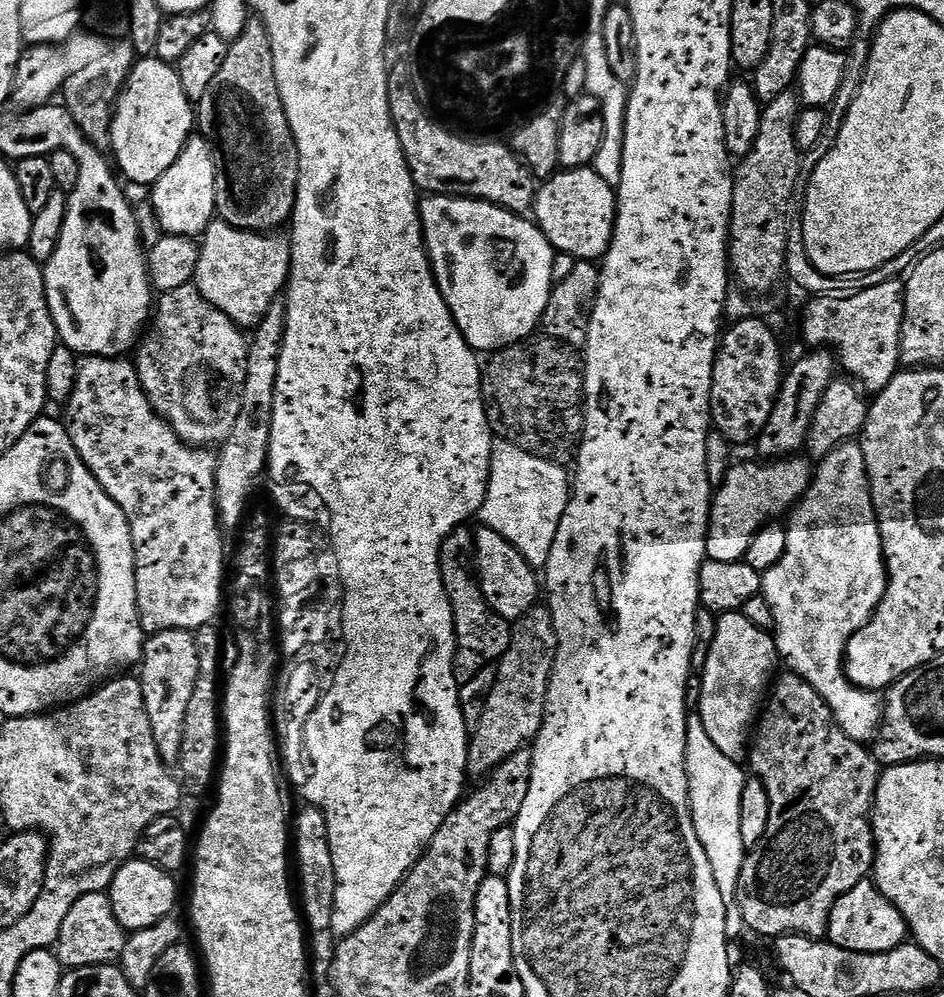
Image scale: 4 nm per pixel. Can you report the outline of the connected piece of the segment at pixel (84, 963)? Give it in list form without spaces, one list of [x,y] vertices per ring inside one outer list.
[[[95,892],[74,902],[70,914],[66,914],[66,922],[62,922],[62,930],[56,939],[54,951],[65,970],[112,966],[120,959],[125,939],[126,933],[114,918],[114,910],[107,892]]]

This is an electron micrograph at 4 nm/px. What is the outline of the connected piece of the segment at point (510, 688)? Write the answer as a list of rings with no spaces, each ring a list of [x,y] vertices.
[[[537,606],[531,608],[521,620],[511,625],[512,637],[510,646],[506,650],[503,660],[495,665],[496,681],[484,703],[482,718],[471,729],[468,742],[468,770],[467,775],[487,777],[506,758],[518,754],[518,750],[529,747],[535,741],[544,724],[544,711],[548,687],[552,677],[552,667],[556,661],[556,632],[552,616],[547,607]]]

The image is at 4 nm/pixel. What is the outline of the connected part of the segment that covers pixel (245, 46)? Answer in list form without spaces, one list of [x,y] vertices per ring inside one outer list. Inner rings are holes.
[[[249,19],[241,36],[229,43],[222,70],[218,70],[214,82],[210,82],[210,90],[206,90],[198,101],[198,132],[218,153],[216,210],[219,219],[243,232],[272,234],[283,229],[280,227],[291,221],[296,205],[300,159],[282,98],[278,94],[270,34],[259,19]]]

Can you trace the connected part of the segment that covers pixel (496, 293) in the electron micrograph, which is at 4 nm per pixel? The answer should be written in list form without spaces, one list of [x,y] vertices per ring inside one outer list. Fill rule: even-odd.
[[[428,194],[419,201],[419,206],[420,231],[424,234],[424,249],[432,265],[432,275],[466,343],[477,353],[492,354],[509,344],[527,341],[533,335],[531,332],[537,331],[552,293],[552,267],[556,257],[552,243],[531,219],[485,200]]]

